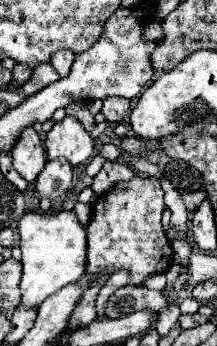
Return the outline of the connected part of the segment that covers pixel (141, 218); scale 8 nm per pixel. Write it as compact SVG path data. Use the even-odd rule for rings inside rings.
M134 176L128 182L116 184L112 190L102 194L92 210L92 220L88 224L88 266L86 276L96 276L92 288L88 288L70 318L70 328L90 324L96 320L96 294L120 268L130 270L130 280L134 284L144 284L144 280L156 272L168 270L172 262L172 246L162 230L164 212L164 190L158 178Z

